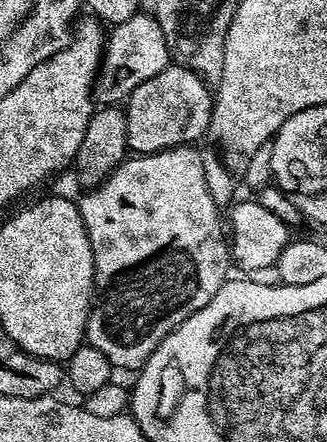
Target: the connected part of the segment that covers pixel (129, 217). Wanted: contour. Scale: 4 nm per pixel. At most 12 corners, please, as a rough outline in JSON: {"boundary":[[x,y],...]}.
{"boundary":[[202,153],[127,156],[77,202],[86,341],[137,371],[228,279]]}

